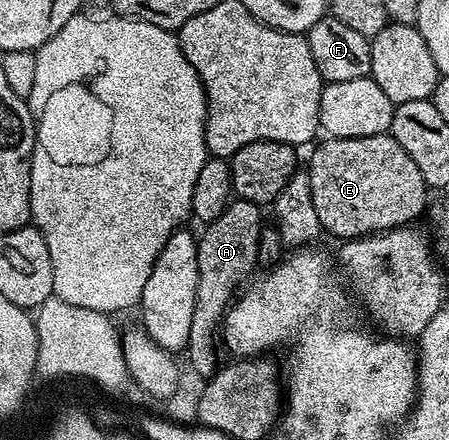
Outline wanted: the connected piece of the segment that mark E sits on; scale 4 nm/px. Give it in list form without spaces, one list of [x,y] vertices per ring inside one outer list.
[[[386,133],[375,137],[346,139],[329,137],[324,141],[326,143],[318,142],[312,148],[313,156],[309,159],[307,170],[311,177],[311,201],[315,201],[315,213],[326,236],[334,235],[337,241],[352,241],[361,239],[364,235],[374,235],[380,231],[390,231],[412,224],[420,215],[422,218],[427,207],[427,188],[423,181],[423,173],[419,173],[415,161],[407,157],[403,145],[399,145],[399,141],[395,141],[392,135]]]

